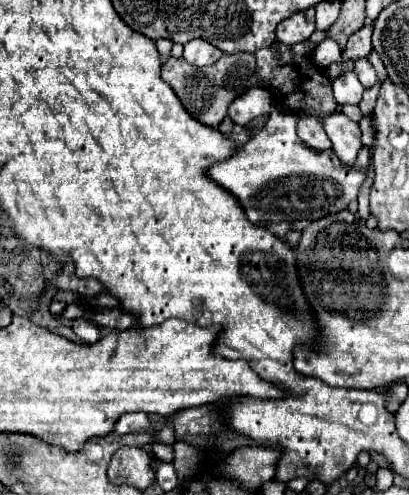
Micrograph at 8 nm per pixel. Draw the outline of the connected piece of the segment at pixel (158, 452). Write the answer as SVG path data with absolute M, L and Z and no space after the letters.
M154 440L152 442L152 454L158 458L158 460L162 460L162 462L172 462L172 458L174 458L174 450L172 450L172 446L166 446L166 444L160 444L158 440Z

